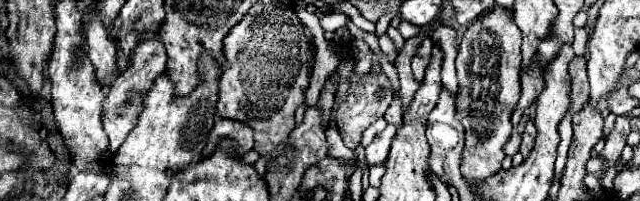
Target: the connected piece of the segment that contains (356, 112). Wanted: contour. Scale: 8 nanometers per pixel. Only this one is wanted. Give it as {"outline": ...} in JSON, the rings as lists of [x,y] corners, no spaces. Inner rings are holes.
{"outline":[[[353,71],[353,73],[349,75],[349,91],[347,91],[347,97],[345,97],[345,101],[339,105],[339,109],[337,109],[335,117],[333,117],[333,121],[335,121],[337,129],[339,129],[339,135],[341,135],[343,143],[345,143],[349,149],[355,149],[355,147],[359,145],[359,141],[361,141],[361,133],[363,133],[373,121],[377,121],[379,117],[383,117],[383,113],[387,111],[391,99],[393,99],[393,87],[391,87],[389,77],[387,77],[383,71],[379,71],[379,73],[373,73],[373,71],[371,71],[371,73],[367,73],[367,75],[357,75],[357,73]],[[379,87],[385,87],[385,97],[383,97],[381,101],[375,99],[375,93],[377,93]]]}

